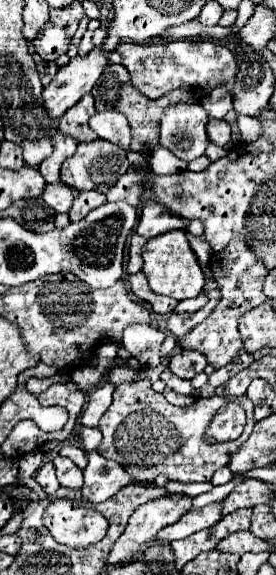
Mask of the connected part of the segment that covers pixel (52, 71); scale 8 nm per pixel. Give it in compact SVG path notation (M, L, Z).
M32 53L32 59L34 59L34 63L36 63L36 67L40 69L39 76L41 83L43 87L46 87L46 85L48 85L50 81L52 81L52 79L55 77L59 67L54 63L48 65L48 63L44 61L44 59L40 59L40 57L38 57L38 53Z

